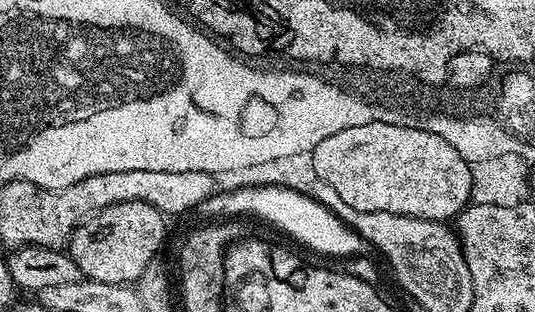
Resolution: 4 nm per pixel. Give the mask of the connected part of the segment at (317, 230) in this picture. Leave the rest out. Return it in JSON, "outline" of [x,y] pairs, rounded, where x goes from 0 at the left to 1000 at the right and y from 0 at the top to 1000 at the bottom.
{"outline":[[[454,599],[441,612],[409,615],[372,654],[368,670],[370,689],[376,686],[383,705],[428,705],[436,699],[462,699],[454,692],[480,692],[486,708],[521,712],[529,737],[542,750],[544,766],[559,782],[570,785],[594,808],[600,821],[621,827],[647,827],[660,814],[669,814],[686,785],[686,772],[664,740],[662,731],[643,718],[624,679],[613,673],[604,654],[591,647],[589,638],[570,625],[566,615],[540,609],[536,599]]]}

